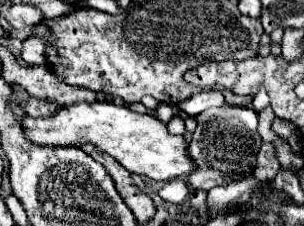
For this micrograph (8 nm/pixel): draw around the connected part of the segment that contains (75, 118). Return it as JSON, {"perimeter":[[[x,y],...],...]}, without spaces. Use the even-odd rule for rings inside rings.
{"perimeter":[[[113,101],[95,103],[73,103],[57,109],[49,117],[29,117],[21,119],[25,137],[35,145],[47,147],[81,147],[85,143],[95,145],[99,151],[111,155],[129,173],[145,175],[153,181],[171,181],[177,177],[187,177],[195,171],[195,163],[187,155],[187,141],[183,135],[169,135],[167,127],[153,115],[141,115],[125,105],[115,105]]]}

